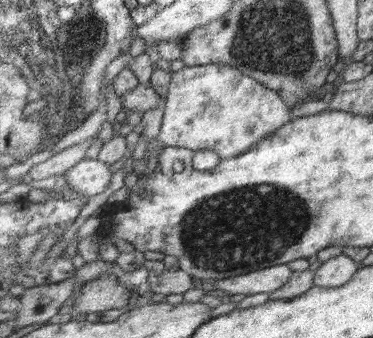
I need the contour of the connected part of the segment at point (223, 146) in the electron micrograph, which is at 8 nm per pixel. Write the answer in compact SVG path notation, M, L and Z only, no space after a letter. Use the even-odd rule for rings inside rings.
M185 65L173 73L166 98L164 123L160 135L150 143L152 150L156 150L162 143L168 148L185 148L194 152L212 150L220 159L231 159L250 152L254 145L258 145L260 141L270 137L293 120L292 109L278 91L268 89L263 83L231 65Z

